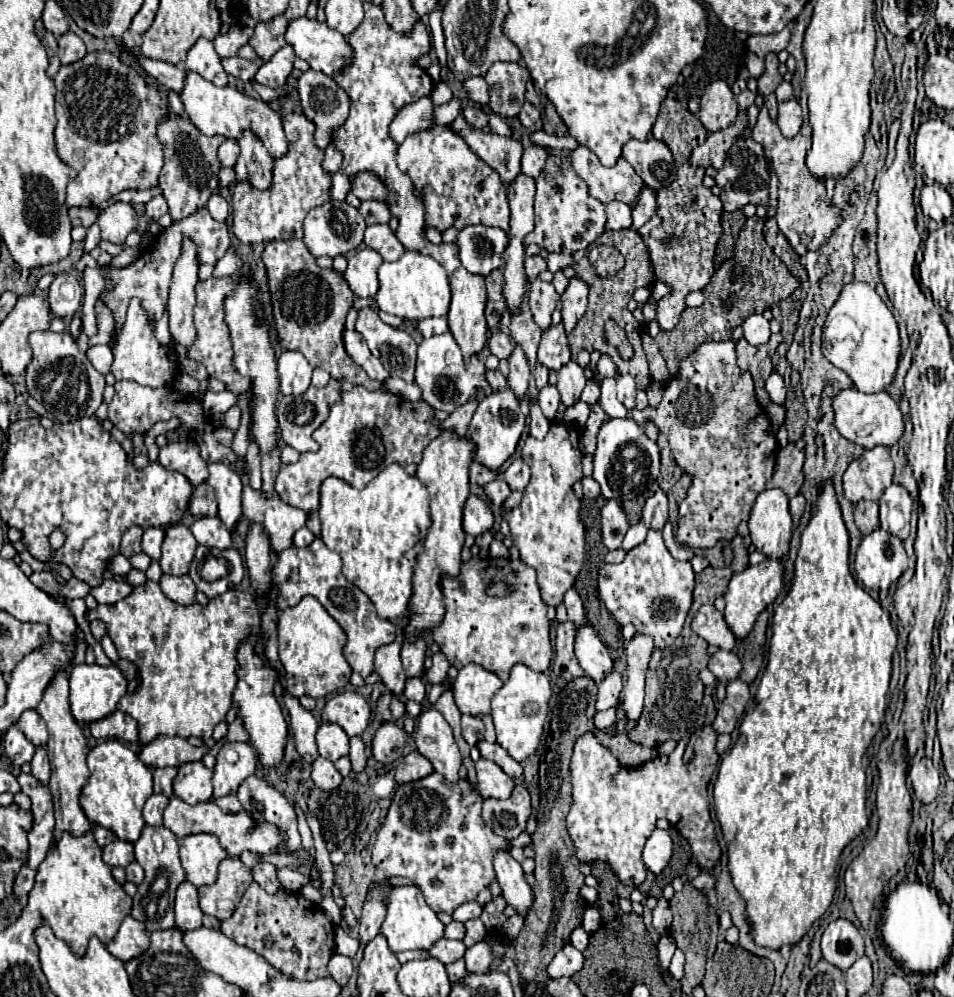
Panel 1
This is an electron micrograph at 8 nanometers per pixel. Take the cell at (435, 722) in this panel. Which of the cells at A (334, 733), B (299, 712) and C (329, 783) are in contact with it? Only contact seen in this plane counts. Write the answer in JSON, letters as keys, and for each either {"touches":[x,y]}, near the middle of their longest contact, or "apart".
{"A":"apart","B":"apart","C":"apart"}

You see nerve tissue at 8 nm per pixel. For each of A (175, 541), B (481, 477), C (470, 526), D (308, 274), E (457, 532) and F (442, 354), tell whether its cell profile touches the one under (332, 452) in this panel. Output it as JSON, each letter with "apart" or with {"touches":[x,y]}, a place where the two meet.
{"A":"apart","B":"apart","C":"apart","D":{"touches":[366,388]},"E":{"touches":[427,446]},"F":{"touches":[427,404]}}

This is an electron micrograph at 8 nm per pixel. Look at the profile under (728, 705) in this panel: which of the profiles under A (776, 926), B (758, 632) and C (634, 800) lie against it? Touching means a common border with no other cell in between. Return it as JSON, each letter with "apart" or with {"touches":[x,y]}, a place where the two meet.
{"A":{"touches":[744,711]},"B":{"touches":[744,681]},"C":{"touches":[713,728]}}

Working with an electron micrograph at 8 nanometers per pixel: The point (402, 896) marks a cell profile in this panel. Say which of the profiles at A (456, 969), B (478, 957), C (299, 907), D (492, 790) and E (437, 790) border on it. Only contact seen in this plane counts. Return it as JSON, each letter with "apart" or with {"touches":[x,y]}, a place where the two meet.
{"A":"apart","B":"apart","C":"apart","D":"apart","E":{"touches":[423,897]}}

